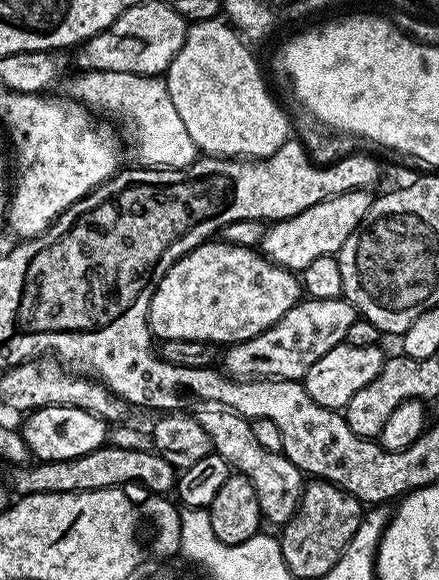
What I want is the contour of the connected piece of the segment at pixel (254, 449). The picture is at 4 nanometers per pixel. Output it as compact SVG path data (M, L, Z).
M220 408L204 411L208 412L199 413L197 420L202 428L206 430L206 434L210 435L213 451L226 461L233 473L250 478L250 486L254 486L254 494L258 494L261 517L267 523L269 520L270 523L277 524L277 526L287 524L288 519L294 515L300 505L306 483L304 473L298 470L298 466L294 466L294 462L290 462L290 458L284 452L271 452L266 450L266 446L261 446L258 438L254 438L251 420L247 420L246 417L240 416L236 412L229 412Z

